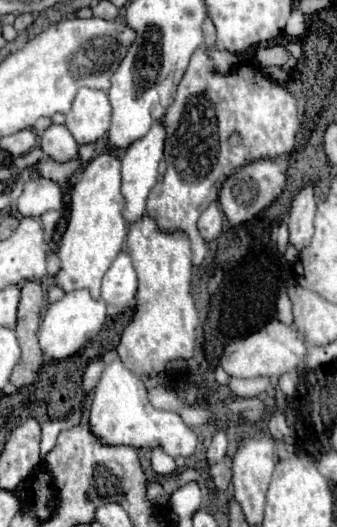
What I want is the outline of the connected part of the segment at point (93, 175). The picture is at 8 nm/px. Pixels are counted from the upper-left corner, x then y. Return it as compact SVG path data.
M104 152L88 162L80 180L73 185L68 228L58 246L62 270L56 274L56 284L64 288L64 292L88 288L94 298L100 298L102 278L122 250L128 232L122 216L124 196L120 192L120 180L120 158Z

